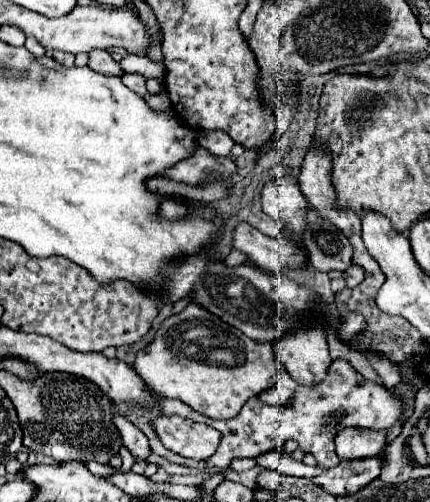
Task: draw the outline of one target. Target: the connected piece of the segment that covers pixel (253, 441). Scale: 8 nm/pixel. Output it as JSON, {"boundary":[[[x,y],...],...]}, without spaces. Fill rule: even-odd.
{"boundary":[[[343,358],[331,362],[331,366],[327,370],[327,378],[323,382],[319,382],[319,386],[297,386],[289,406],[285,406],[285,408],[269,406],[255,396],[243,404],[243,410],[235,418],[217,420],[217,418],[209,418],[199,412],[193,412],[185,402],[163,398],[163,396],[157,396],[157,398],[159,398],[159,406],[155,406],[155,408],[137,408],[137,406],[113,406],[113,408],[123,412],[149,438],[151,450],[157,452],[159,456],[165,456],[167,460],[171,460],[175,464],[215,466],[221,470],[225,470],[233,458],[257,458],[259,454],[263,454],[267,450],[279,448],[289,438],[297,440],[297,444],[303,452],[311,452],[317,458],[319,466],[331,468],[331,466],[339,464],[339,456],[335,452],[335,436],[343,426],[387,430],[395,424],[403,424],[405,410],[407,410],[405,402],[397,394],[393,394],[389,388],[385,388],[377,382],[365,380]],[[155,414],[179,414],[183,418],[209,424],[211,428],[219,430],[221,444],[219,444],[217,452],[207,460],[191,460],[191,458],[183,458],[179,454],[171,454],[171,450],[167,450],[159,442],[159,438],[155,438],[155,430],[151,424],[151,420],[155,420]]]}

